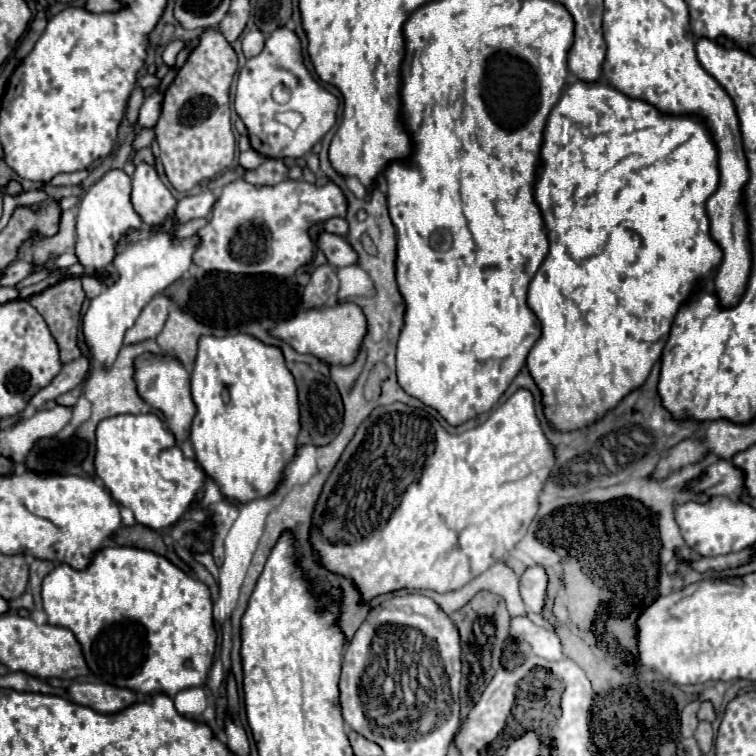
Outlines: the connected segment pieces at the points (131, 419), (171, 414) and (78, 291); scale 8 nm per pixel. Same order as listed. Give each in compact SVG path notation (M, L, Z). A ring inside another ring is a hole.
M124 413L108 417L96 427L96 475L104 481L112 497L132 509L136 521L150 529L174 525L188 511L190 503L204 495L204 471L194 461L184 459L176 443L168 445L166 435L172 433L154 413Z
M142 355L136 361L136 385L146 403L150 403L154 409L160 409L166 417L168 429L174 433L178 445L188 439L188 425L192 425L192 417L196 415L196 405L192 405L192 393L188 389L190 375L184 369L184 365L176 359L166 361L164 357L154 355Z
M80 277L60 279L56 285L44 289L44 321L58 343L62 363L80 357L76 335L80 325L82 301L84 291Z

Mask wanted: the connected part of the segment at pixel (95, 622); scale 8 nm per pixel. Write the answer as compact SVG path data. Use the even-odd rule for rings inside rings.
M104 547L94 553L90 565L82 571L60 563L42 581L42 603L48 623L66 627L76 635L92 675L104 683L138 693L160 691L170 697L182 689L204 687L208 683L216 649L210 589L152 551Z

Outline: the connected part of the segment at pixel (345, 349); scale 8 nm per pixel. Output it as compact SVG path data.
M334 303L324 309L300 311L296 317L268 327L268 333L286 341L298 353L312 353L328 363L348 365L354 361L360 341L366 333L366 317L364 317L362 309L354 303Z

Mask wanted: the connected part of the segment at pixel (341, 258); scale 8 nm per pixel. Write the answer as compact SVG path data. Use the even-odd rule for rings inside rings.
M322 231L318 235L316 243L318 243L318 249L324 251L324 255L326 255L330 265L348 267L348 265L356 263L356 251L346 243L344 237L328 233L328 231Z

